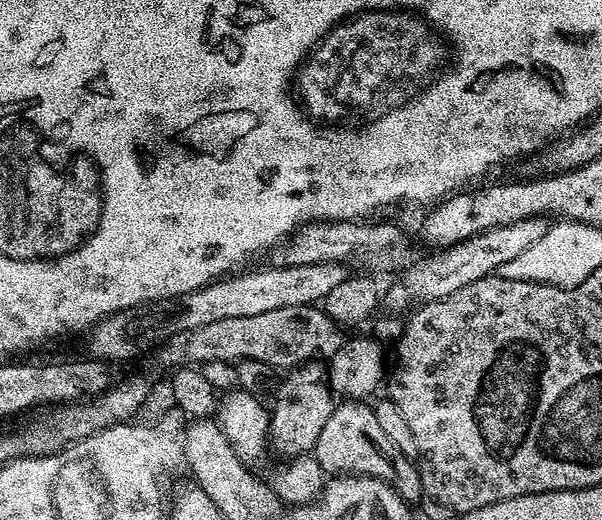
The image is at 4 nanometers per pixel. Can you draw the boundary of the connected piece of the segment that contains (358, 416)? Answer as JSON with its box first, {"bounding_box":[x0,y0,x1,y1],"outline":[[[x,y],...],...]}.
{"bounding_box":[313,401,393,477],"outline":[[[347,401],[344,404],[344,407],[343,404],[337,405],[329,421],[325,421],[313,448],[314,459],[320,463],[320,469],[331,477],[348,473],[382,474],[387,467],[383,455],[393,451],[393,444],[382,428],[376,408],[367,401]]]}

